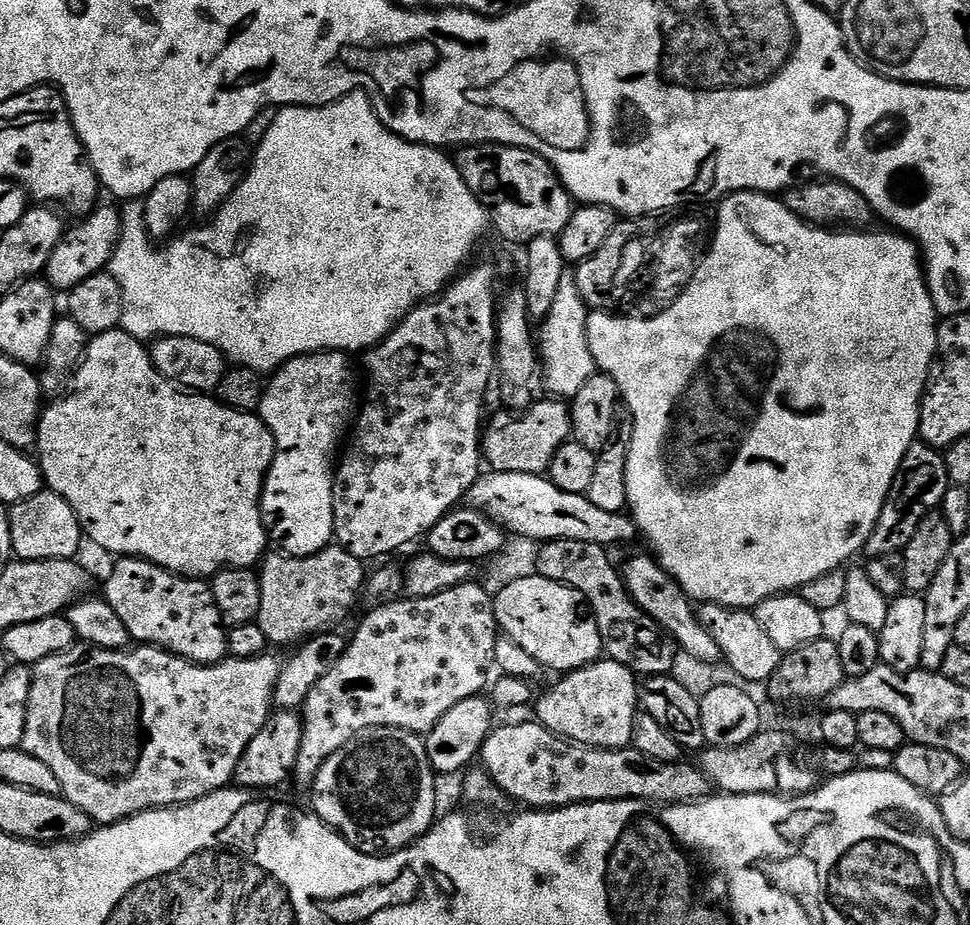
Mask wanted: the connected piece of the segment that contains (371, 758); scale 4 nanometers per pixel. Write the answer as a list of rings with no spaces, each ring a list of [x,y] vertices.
[[[370,728],[326,758],[316,781],[310,785],[311,811],[327,828],[335,830],[345,842],[367,856],[399,852],[425,836],[436,823],[436,780],[438,776],[428,761],[428,745],[423,735],[401,728]]]

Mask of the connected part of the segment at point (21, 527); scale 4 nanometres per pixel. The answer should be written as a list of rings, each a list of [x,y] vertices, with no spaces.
[[[45,490],[8,508],[10,542],[16,560],[76,560],[80,543],[86,537],[78,522],[78,514],[70,510],[70,502],[57,492]]]

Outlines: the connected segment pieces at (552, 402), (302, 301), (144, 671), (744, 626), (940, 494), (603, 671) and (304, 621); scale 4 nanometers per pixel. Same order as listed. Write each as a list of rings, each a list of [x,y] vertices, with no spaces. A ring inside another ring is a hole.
[[[544,398],[544,401],[533,403],[532,407],[524,409],[509,424],[503,424],[496,420],[492,425],[485,427],[482,432],[482,460],[493,472],[509,472],[510,474],[534,474],[535,476],[545,475],[554,462],[554,454],[566,443],[569,443],[572,436],[572,410],[563,399]]]
[[[359,90],[318,108],[284,106],[277,112],[280,113],[265,130],[260,145],[254,148],[248,175],[235,194],[211,217],[208,223],[212,224],[196,228],[193,232],[181,231],[165,243],[169,243],[165,248],[155,248],[153,237],[148,235],[144,224],[143,207],[136,202],[123,205],[124,229],[112,255],[110,271],[122,290],[124,305],[120,328],[129,332],[135,340],[151,342],[161,336],[198,338],[198,342],[210,342],[210,346],[217,348],[233,365],[261,374],[275,373],[286,362],[299,356],[311,356],[314,352],[364,354],[385,340],[416,305],[439,296],[469,263],[467,260],[472,256],[472,247],[483,238],[484,227],[487,229],[490,221],[488,210],[472,193],[470,186],[466,186],[451,155],[438,148],[427,148],[425,144],[411,144],[409,140],[393,134],[378,118],[371,98]]]
[[[80,642],[50,658],[42,658],[42,662],[35,665],[32,673],[23,751],[38,758],[38,762],[50,766],[54,778],[58,778],[58,786],[64,799],[78,806],[78,810],[85,812],[93,822],[100,826],[117,824],[120,820],[131,820],[140,812],[192,804],[195,800],[201,800],[203,796],[227,789],[235,781],[236,767],[242,754],[246,754],[246,746],[254,742],[254,734],[258,734],[258,730],[262,730],[268,723],[270,709],[274,704],[272,690],[276,687],[282,667],[281,657],[272,656],[273,654],[241,660],[225,658],[218,664],[192,664],[173,652],[165,652],[164,649],[155,646],[134,648],[115,652],[109,648],[93,648],[90,644]]]
[[[700,604],[698,615],[700,625],[704,627],[706,634],[710,634],[714,642],[718,642],[723,663],[728,663],[741,676],[741,681],[749,680],[752,684],[763,685],[772,679],[780,665],[782,653],[762,631],[762,626],[758,626],[756,615],[743,608],[724,608],[721,604]]]
[[[923,442],[912,444],[902,458],[902,466],[882,506],[882,514],[878,514],[878,522],[863,546],[863,555],[866,554],[865,557],[871,558],[895,552],[903,553],[910,538],[914,538],[914,530],[918,530],[922,518],[929,512],[939,509],[948,487],[950,485],[943,455]]]
[[[601,658],[577,672],[561,675],[557,680],[560,681],[534,704],[535,719],[542,727],[571,743],[590,748],[627,748],[631,745],[638,715],[636,673],[618,662]]]
[[[339,546],[323,548],[313,556],[289,558],[283,554],[269,555],[259,565],[258,575],[262,586],[262,606],[256,623],[266,634],[269,645],[301,642],[335,629],[352,612],[360,588],[365,587],[365,561],[354,558]]]

